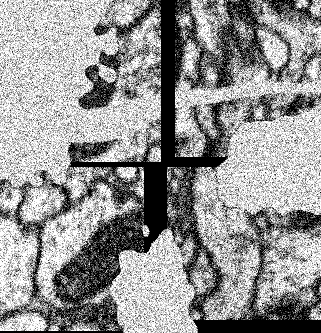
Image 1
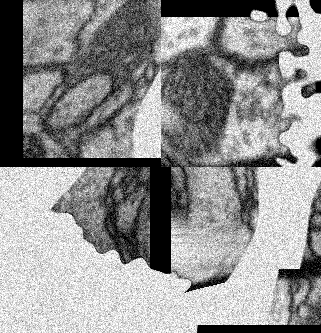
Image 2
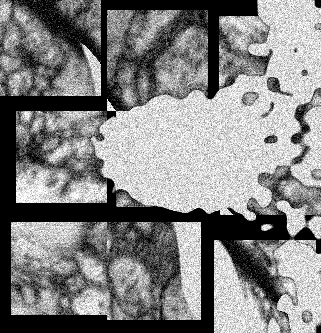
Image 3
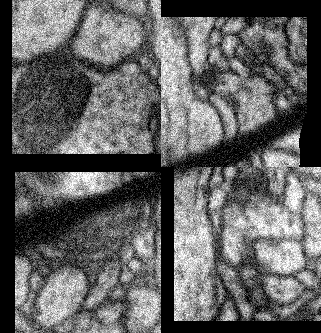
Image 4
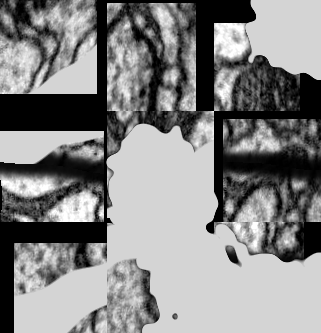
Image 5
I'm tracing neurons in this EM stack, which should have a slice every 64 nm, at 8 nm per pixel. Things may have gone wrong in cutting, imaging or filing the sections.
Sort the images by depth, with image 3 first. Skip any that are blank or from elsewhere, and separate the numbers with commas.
3, 1, 5, 4, 2

